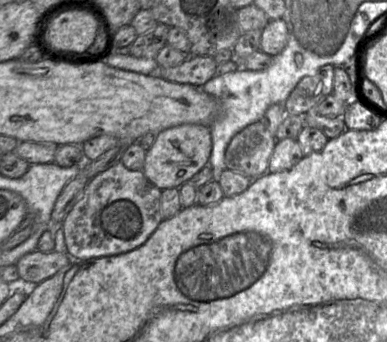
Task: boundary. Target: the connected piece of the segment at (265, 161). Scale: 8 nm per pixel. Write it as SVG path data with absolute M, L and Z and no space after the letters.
M262 119L249 124L230 140L225 151L226 167L255 179L268 172L276 142Z

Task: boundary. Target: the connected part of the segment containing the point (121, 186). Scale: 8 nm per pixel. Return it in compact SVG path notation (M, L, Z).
M120 161L97 174L89 181L82 197L60 225L69 257L76 261L85 261L129 252L144 244L163 220L160 209L161 191L149 182L142 170L129 170Z

